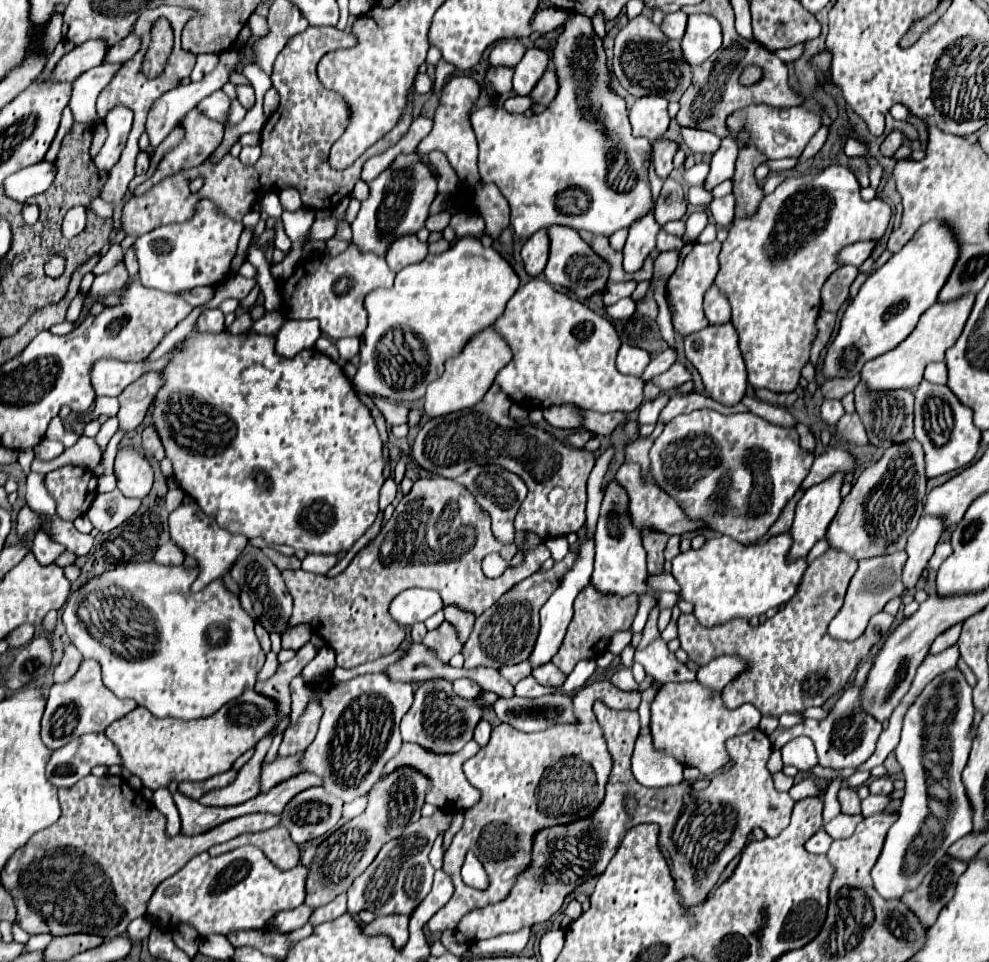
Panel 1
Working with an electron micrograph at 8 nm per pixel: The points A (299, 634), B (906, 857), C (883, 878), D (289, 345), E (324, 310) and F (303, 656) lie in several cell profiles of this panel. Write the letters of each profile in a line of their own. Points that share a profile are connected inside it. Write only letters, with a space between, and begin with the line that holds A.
A
B C
D
E
F

